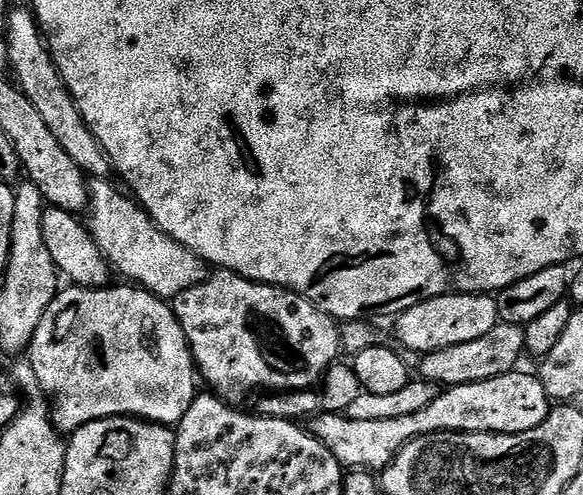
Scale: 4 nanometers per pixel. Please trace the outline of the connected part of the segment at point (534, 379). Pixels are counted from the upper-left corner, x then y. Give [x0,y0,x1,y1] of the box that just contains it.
[309,373,553,472]

